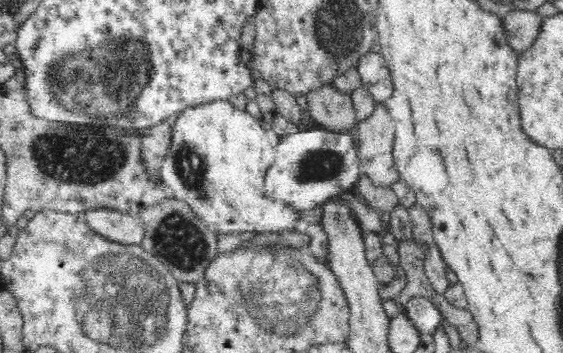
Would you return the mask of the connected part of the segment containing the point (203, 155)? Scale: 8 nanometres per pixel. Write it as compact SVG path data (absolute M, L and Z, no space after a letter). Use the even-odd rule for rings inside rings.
M212 99L191 107L181 108L169 119L170 144L161 165L163 185L167 185L180 200L197 215L204 218L218 235L218 232L254 231L275 232L296 230L299 214L280 203L266 201L257 188L262 183L272 153L274 138L268 126L256 120L246 109L234 106L228 99Z

